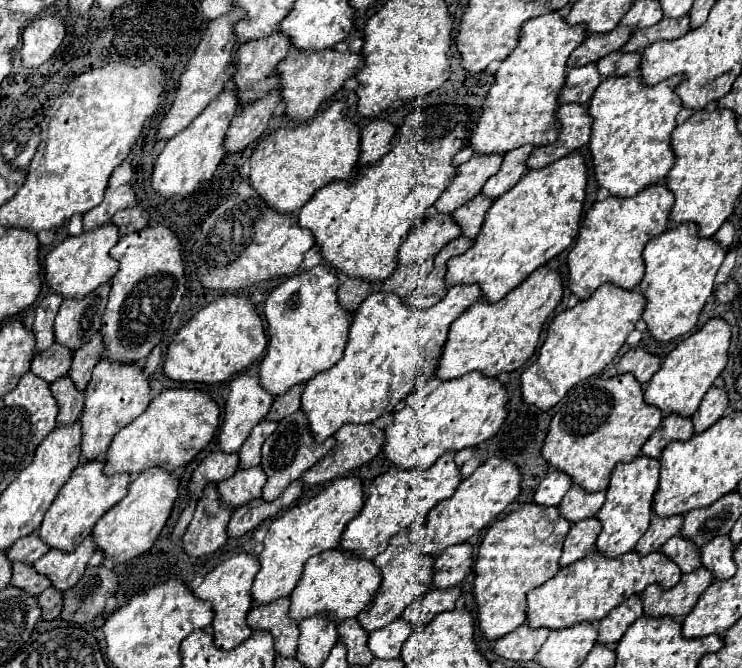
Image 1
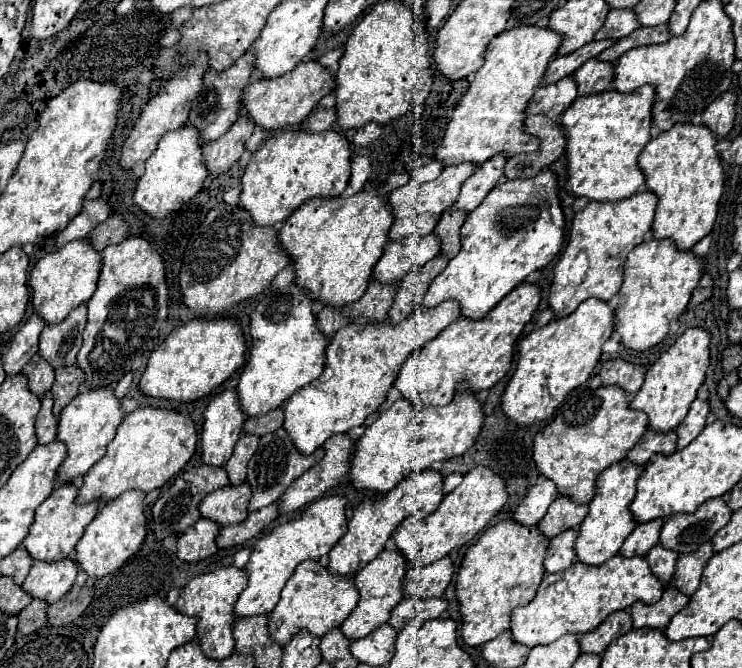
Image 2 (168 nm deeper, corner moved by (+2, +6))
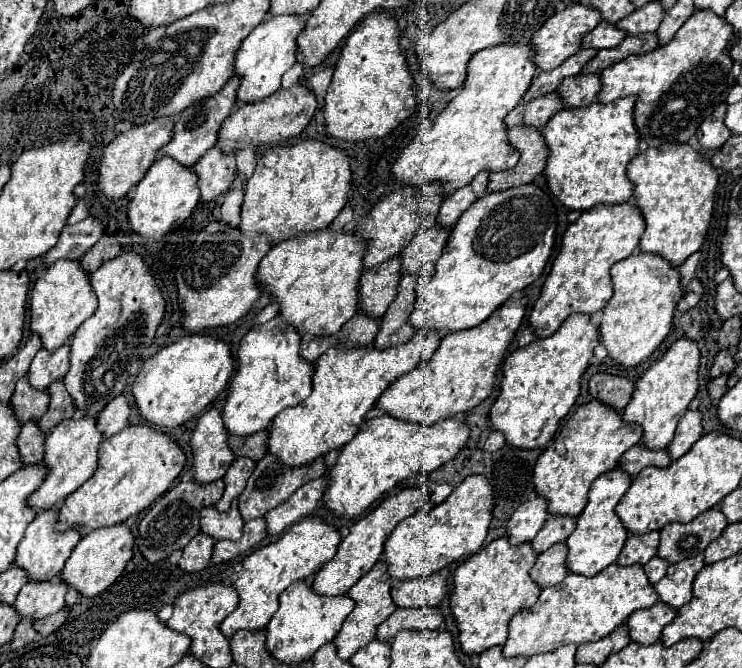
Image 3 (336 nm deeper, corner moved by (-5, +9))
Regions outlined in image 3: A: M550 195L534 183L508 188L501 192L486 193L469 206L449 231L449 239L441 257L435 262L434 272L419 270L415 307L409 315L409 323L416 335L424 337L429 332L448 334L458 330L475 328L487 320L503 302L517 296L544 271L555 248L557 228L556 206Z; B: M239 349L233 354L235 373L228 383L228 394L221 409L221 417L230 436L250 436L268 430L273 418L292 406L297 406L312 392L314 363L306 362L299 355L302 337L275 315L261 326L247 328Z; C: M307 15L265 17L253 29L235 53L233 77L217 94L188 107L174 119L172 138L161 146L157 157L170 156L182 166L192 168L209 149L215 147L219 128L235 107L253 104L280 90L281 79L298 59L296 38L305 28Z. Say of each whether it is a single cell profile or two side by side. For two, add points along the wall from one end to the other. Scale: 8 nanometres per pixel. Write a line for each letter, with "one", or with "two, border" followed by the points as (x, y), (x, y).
A: one
B: one
C: two, border (233, 77), (235, 76), (239, 80), (235, 95), (235, 106)

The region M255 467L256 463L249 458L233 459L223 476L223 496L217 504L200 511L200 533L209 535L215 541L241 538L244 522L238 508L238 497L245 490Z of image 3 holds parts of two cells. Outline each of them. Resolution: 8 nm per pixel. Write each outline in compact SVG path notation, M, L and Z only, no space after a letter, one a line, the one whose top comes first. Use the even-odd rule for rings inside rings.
M241 457L233 459L231 467L229 467L225 476L223 476L225 491L219 502L214 504L216 510L224 513L229 510L233 501L238 499L241 492L245 490L247 481L251 474L253 474L253 471L255 471L255 467L256 463L249 458Z
M238 499L233 501L227 512L216 510L215 506L206 506L200 511L200 533L218 540L238 540L241 538L243 518L238 508Z

